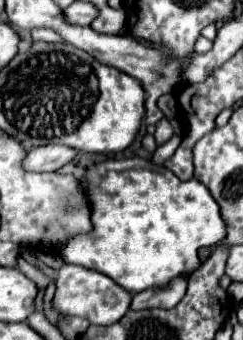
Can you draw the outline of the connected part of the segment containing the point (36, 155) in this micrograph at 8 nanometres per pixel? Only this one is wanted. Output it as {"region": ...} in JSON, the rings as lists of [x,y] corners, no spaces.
{"region":[[[49,144],[49,146],[33,148],[29,152],[29,156],[25,158],[23,166],[25,166],[25,170],[33,170],[33,172],[55,172],[55,170],[63,168],[65,164],[73,162],[75,156],[77,156],[77,150],[73,150],[69,146]]]}

